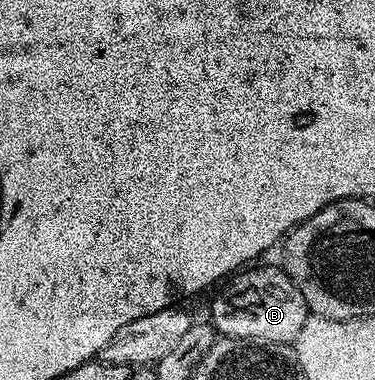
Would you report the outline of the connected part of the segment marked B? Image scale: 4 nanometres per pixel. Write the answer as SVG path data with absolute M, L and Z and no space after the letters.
M272 265L252 268L256 267L237 272L213 299L210 324L217 334L249 343L284 345L295 342L298 331L302 331L310 316L302 291L288 278L283 268L276 266L275 269Z

